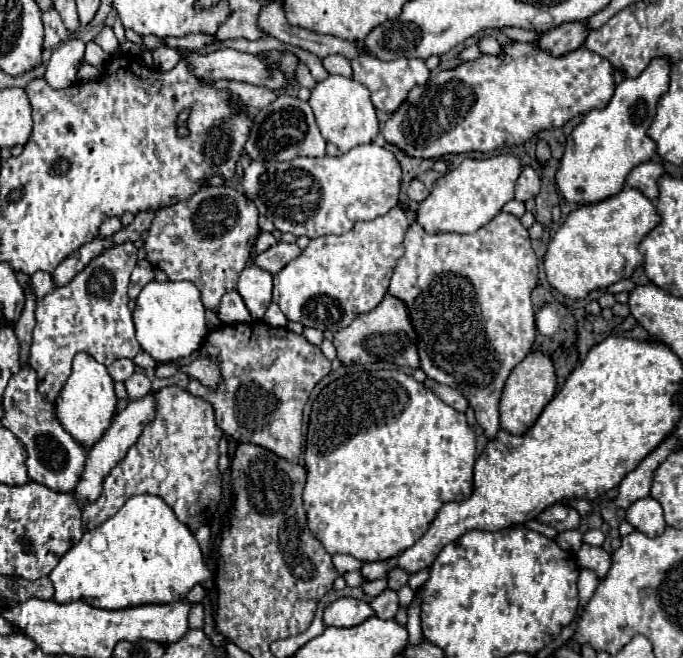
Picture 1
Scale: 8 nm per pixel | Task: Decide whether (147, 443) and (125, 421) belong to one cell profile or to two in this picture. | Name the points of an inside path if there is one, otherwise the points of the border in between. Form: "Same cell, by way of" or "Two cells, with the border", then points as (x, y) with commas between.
Two cells, with the border (106, 479), (108, 474), (124, 460), (128, 450), (138, 441), (144, 426), (156, 417), (156, 401), (153, 392)

